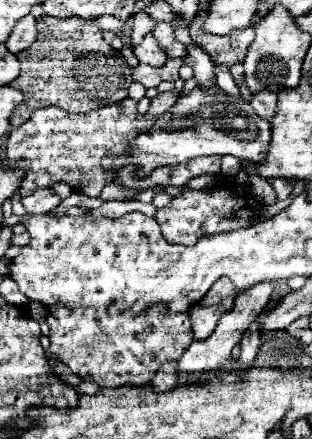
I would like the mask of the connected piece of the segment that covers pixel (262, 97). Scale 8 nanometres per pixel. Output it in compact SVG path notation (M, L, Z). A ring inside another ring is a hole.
M262 90L262 92L256 92L256 94L252 94L252 98L250 98L250 104L254 106L254 110L256 110L256 114L260 116L260 118L264 118L264 120L272 120L274 118L274 106L276 106L276 100L274 100L274 96L270 96L272 92L266 92L266 90Z

